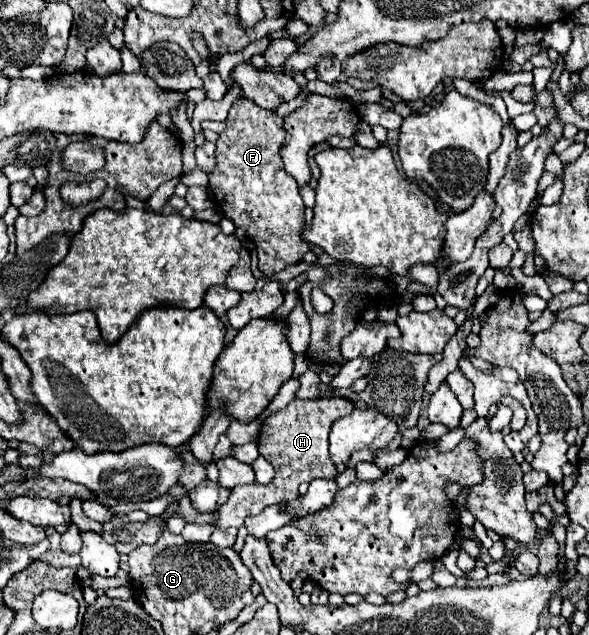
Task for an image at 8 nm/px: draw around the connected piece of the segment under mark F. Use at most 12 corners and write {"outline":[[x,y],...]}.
{"outline":[[238,97],[208,185],[272,277],[310,249],[282,119]]}

